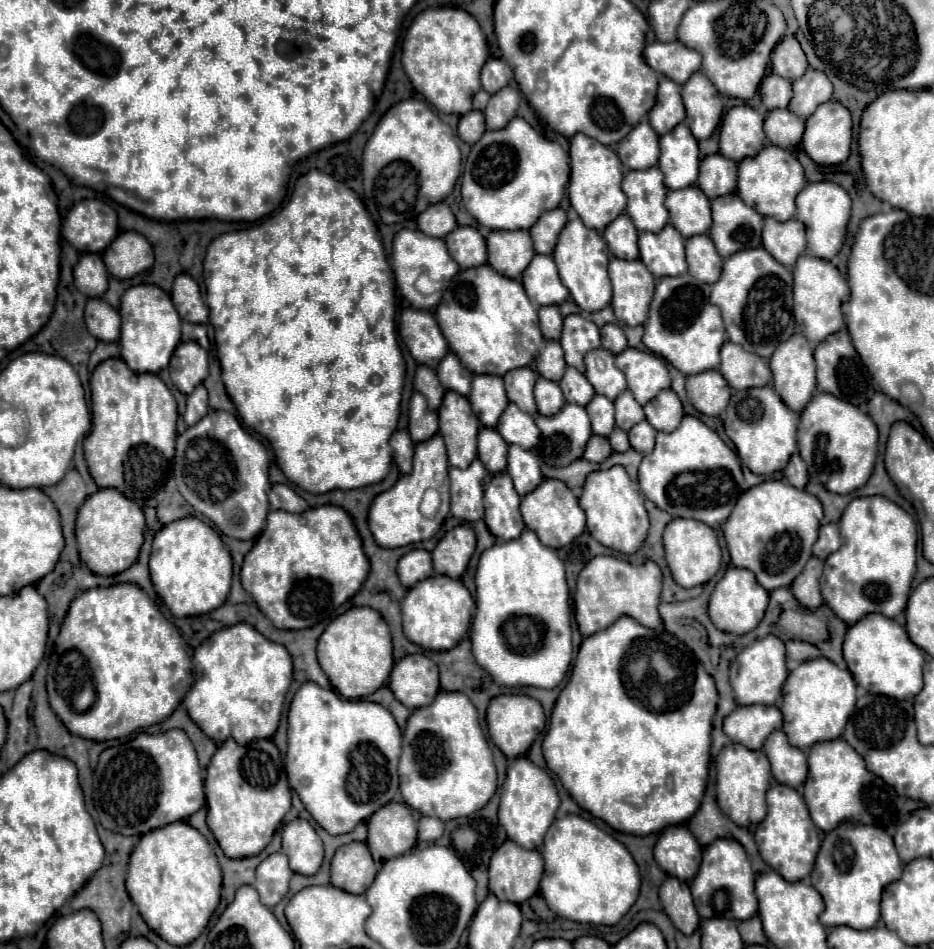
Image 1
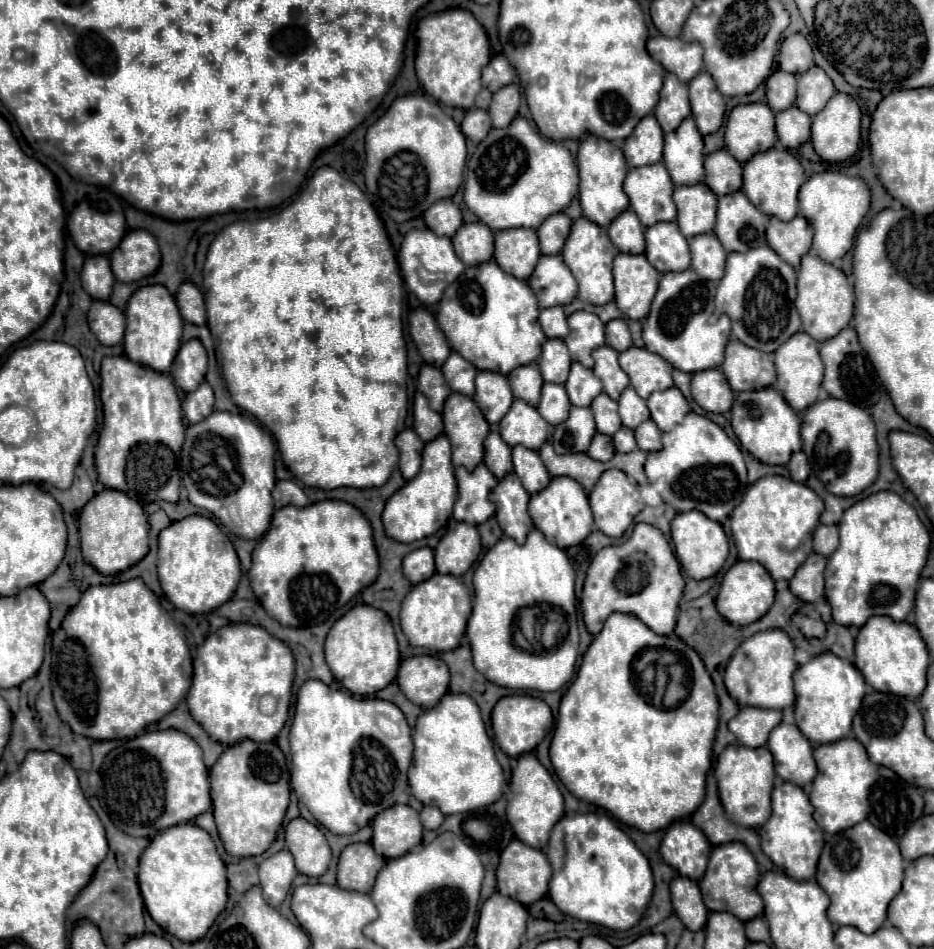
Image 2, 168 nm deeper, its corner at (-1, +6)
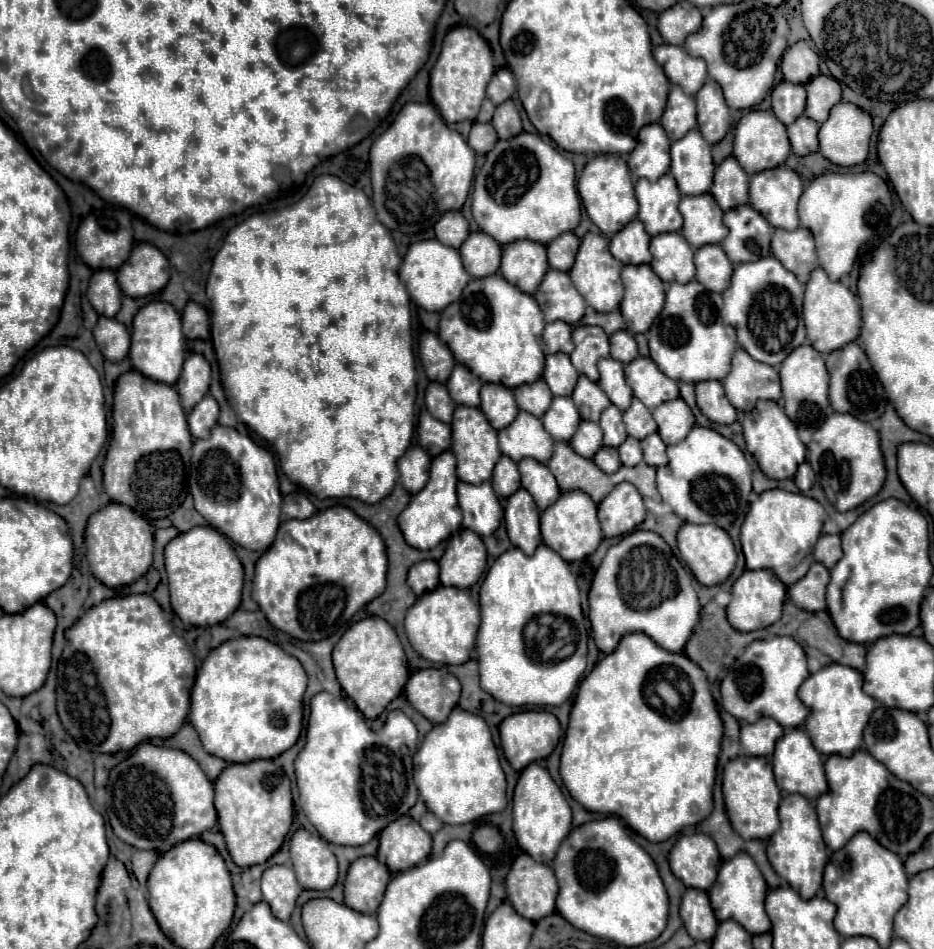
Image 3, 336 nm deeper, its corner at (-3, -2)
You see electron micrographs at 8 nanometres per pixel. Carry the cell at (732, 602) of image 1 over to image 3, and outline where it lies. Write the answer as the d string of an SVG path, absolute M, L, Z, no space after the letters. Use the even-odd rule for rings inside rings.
M761 569L761 571L745 571L731 589L731 603L727 605L727 621L737 631L755 631L761 627L769 627L775 621L781 619L781 607L785 601L787 587L779 583L777 575L773 571Z

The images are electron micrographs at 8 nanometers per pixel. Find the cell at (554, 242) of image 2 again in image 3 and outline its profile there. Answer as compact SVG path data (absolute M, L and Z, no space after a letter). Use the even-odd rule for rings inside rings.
M563 233L547 245L547 259L551 269L569 271L575 261L575 251L579 249L579 239L573 233Z

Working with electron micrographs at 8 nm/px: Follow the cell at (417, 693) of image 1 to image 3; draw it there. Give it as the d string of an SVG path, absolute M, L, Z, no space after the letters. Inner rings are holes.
M419 669L405 685L409 703L435 725L447 719L459 701L459 693L461 685L447 669Z

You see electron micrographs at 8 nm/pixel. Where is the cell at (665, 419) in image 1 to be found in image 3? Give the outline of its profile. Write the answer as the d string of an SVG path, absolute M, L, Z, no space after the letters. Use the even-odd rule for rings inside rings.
M681 397L655 407L653 419L657 421L657 433L661 435L665 445L673 445L685 439L689 429L695 425L695 417Z

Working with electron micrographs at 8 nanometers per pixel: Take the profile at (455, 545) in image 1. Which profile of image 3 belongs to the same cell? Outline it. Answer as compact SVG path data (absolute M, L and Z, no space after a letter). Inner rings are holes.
M461 529L451 539L439 559L441 583L467 589L479 581L487 565L487 551L479 535Z

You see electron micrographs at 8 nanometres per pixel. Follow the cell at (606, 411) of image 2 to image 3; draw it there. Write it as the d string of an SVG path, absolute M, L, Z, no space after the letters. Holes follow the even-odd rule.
M609 405L603 411L599 425L601 425L601 431L603 431L603 445L619 447L619 443L623 443L623 439L627 437L625 425L621 421L621 411L615 405Z

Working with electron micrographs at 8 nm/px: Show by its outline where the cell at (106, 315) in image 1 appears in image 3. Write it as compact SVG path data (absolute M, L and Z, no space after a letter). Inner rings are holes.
M99 317L93 335L105 359L121 361L129 353L129 331L117 319Z

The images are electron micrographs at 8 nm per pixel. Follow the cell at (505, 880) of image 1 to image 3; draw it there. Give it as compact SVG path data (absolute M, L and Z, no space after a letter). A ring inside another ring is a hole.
M521 853L507 873L505 893L507 901L523 915L525 919L539 921L555 911L557 879L549 865L531 859L527 853Z

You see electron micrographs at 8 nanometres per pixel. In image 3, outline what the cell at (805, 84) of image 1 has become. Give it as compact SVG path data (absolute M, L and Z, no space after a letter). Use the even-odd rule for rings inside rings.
M817 75L811 83L805 85L807 89L807 105L805 115L817 123L827 119L829 109L841 101L841 85L837 79L827 75Z

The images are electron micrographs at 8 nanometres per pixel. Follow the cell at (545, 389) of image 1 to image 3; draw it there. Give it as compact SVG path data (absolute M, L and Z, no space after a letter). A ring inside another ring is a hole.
M553 397L551 407L545 411L545 415L541 417L543 425L547 427L547 431L553 435L553 439L557 441L569 441L571 435L575 433L575 427L579 425L579 413L575 411L575 405L571 403L571 399L559 399Z

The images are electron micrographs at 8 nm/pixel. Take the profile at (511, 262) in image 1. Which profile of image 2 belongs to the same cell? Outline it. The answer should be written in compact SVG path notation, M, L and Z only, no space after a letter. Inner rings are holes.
M509 229L495 233L495 263L517 279L529 279L541 257L537 231Z

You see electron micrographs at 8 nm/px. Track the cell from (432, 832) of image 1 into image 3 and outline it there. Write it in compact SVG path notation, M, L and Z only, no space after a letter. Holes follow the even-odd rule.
M425 813L421 819L419 819L419 823L421 823L421 827L427 831L427 833L437 833L439 829L441 829L441 821L439 819L435 819L435 815L431 815L431 813Z

